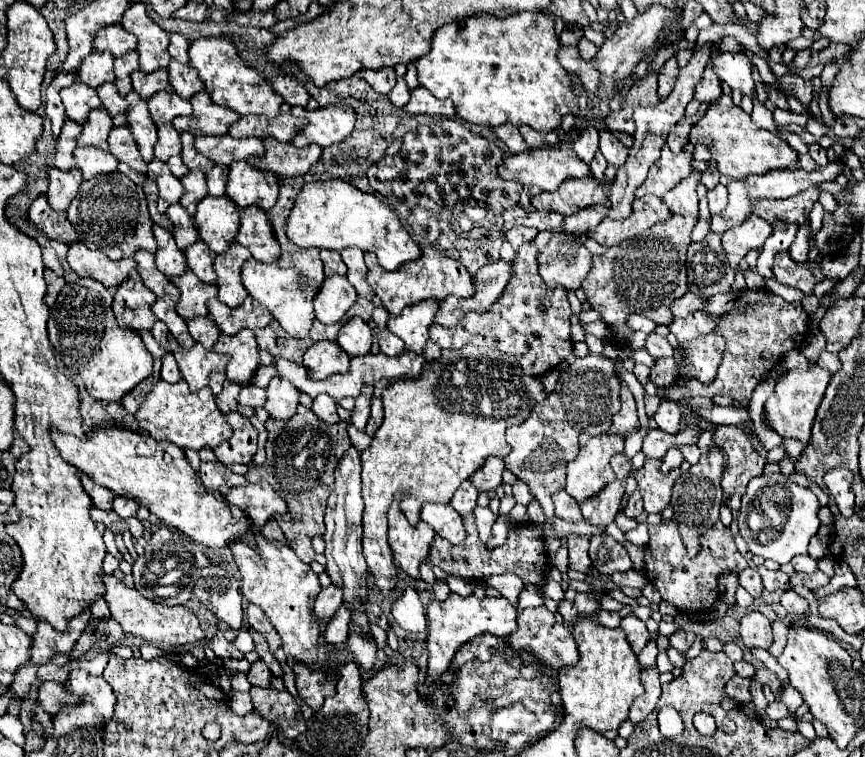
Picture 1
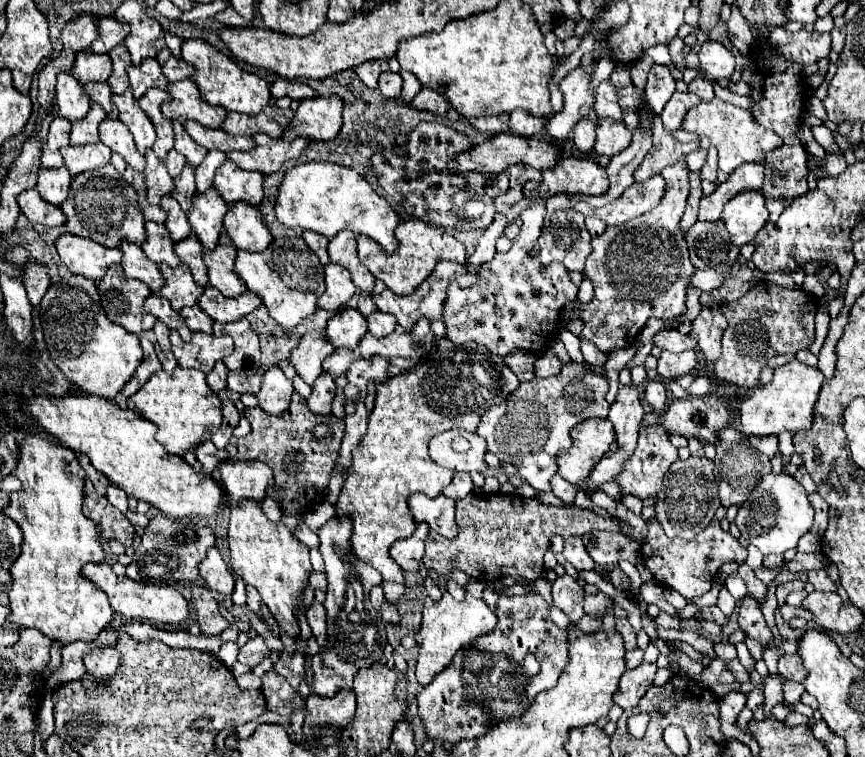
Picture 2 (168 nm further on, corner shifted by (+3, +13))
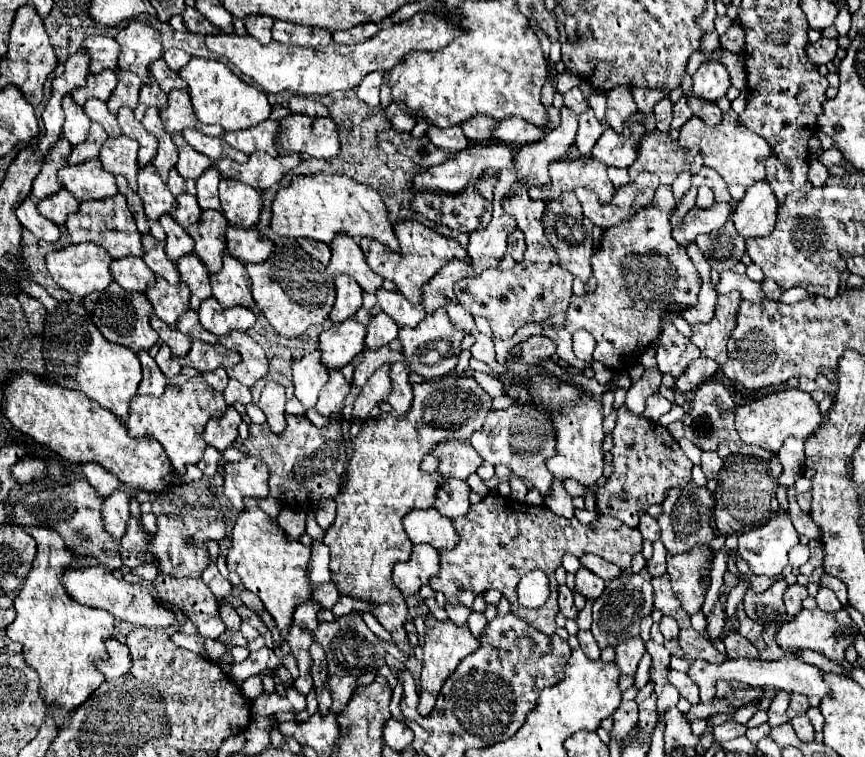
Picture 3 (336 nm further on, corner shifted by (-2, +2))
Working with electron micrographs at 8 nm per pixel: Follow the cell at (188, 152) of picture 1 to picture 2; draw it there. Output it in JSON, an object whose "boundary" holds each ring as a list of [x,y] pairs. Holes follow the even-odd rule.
{"boundary":[[[174,121],[174,135],[176,135],[176,145],[174,145],[174,149],[176,149],[178,153],[182,153],[190,165],[198,167],[198,163],[204,161],[204,157],[206,157],[208,151],[206,151],[204,147],[200,147],[200,145],[184,131],[184,125],[182,125],[180,121]]]}

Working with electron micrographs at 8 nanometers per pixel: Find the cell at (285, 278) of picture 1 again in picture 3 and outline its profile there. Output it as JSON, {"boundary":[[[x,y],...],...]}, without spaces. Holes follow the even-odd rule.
{"boundary":[[[277,246],[269,260],[261,264],[245,264],[251,278],[251,292],[257,308],[269,324],[283,336],[301,336],[309,326],[323,324],[335,302],[335,284],[327,276],[325,266],[309,256],[301,246]]]}

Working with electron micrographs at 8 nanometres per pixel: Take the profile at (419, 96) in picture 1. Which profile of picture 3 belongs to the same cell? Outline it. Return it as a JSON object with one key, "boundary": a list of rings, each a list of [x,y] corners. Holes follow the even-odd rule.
{"boundary":[[[431,126],[427,130],[427,138],[437,146],[447,152],[461,152],[469,146],[469,140],[463,136],[463,130],[459,126],[449,126],[449,128],[435,128]]]}

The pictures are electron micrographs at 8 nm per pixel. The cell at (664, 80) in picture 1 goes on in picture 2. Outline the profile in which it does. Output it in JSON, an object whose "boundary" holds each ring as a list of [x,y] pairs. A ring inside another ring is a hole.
{"boundary":[[[652,65],[648,73],[648,83],[646,83],[646,101],[656,115],[662,113],[666,101],[676,91],[674,85],[676,85],[676,79],[672,77],[668,65]]]}

